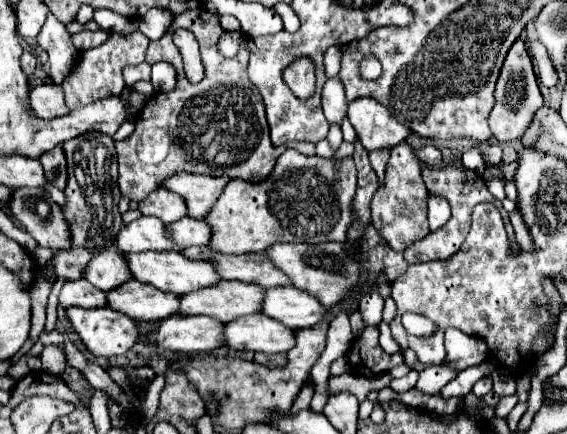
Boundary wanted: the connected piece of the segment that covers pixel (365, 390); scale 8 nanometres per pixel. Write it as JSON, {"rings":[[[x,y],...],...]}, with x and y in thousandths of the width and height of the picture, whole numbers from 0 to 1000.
{"rings":[[[612,857],[612,862],[601,862],[601,866],[584,866],[580,871],[580,908],[619,903],[619,908],[630,912],[633,926],[640,926],[640,922],[647,922],[647,912],[654,903],[668,903],[672,894],[683,894],[690,876],[693,876],[690,862],[672,862],[658,876],[644,876],[640,866]]]}

